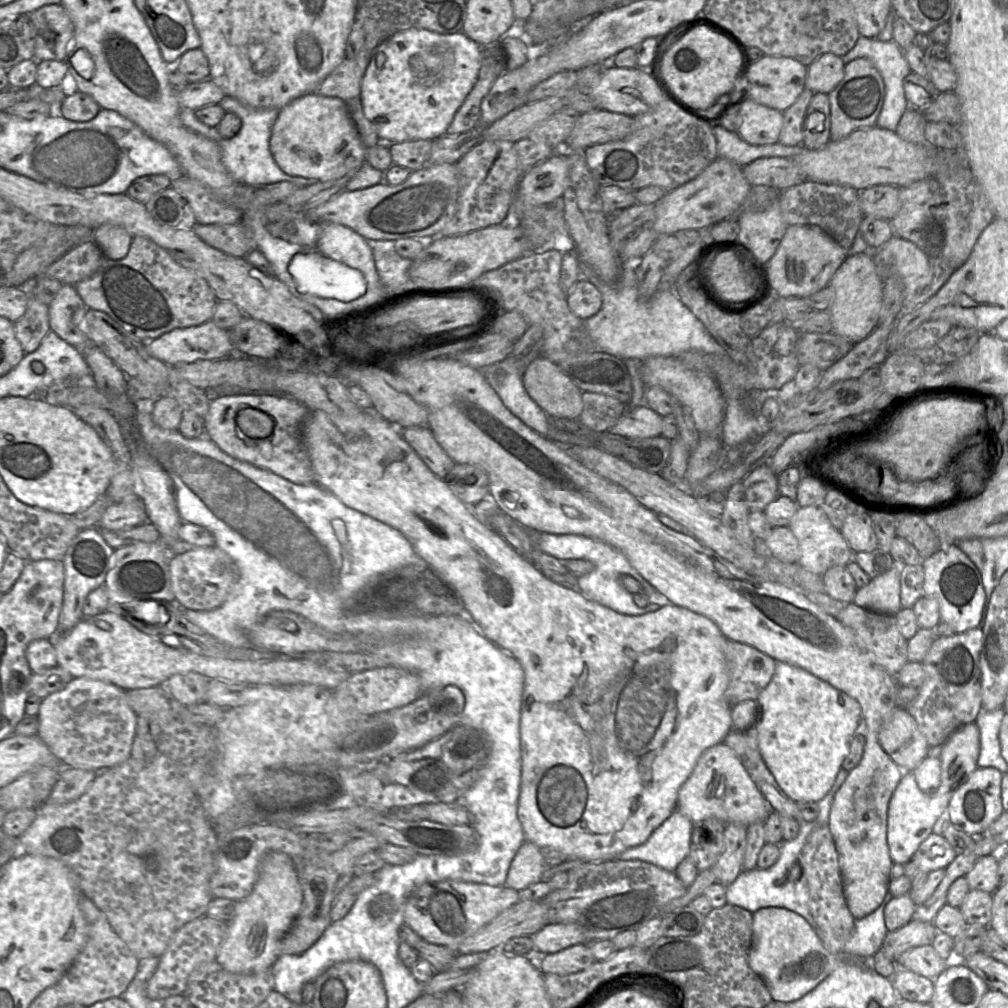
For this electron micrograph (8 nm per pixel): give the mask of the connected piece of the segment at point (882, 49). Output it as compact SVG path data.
M860 35L855 46L842 57L845 65L857 58L867 58L872 61L884 82L885 99L875 126L896 131L903 113L910 107L905 97L904 79L912 71L904 51L893 40L885 42Z

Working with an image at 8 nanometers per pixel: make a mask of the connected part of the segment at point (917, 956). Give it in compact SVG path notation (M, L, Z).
M923 945L902 953L896 965L918 975L935 979L948 967L950 962L942 959L932 945Z

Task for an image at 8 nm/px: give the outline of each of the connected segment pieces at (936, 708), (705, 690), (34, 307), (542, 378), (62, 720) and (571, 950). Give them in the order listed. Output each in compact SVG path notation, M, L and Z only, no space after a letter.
M980 626L953 636L938 637L921 661L925 679L917 696L906 706L926 737L929 747L942 747L959 727L976 721L982 709L980 652L983 628Z
M374 409L363 410L356 415L347 415L344 413L327 413L322 410L310 410L302 424L302 438L311 460L316 484L331 492L346 506L355 509L367 516L370 516L380 522L383 522L401 532L411 543L415 553L419 556L419 558L447 585L449 585L455 594L459 597L463 604L465 615L471 620L472 624L475 625L475 627L482 633L483 636L485 636L489 641L497 645L505 652L511 654L522 666L524 671L524 690L522 695L520 714L521 782L518 798L517 817L524 831L525 840L534 843L541 849L555 849L569 856L570 858L573 858L573 860L580 860L586 863L616 860L614 858L626 849L641 845L646 842L653 831L672 814L672 812L676 809L676 801L679 789L692 773L700 756L708 748L724 742L727 735L733 730L731 718L732 707L727 703L725 699L725 691L728 687L730 679L725 656L725 643L727 638L722 634L719 627L711 619L683 607L668 604L666 606L660 607L655 612L650 612L639 616L624 615L587 599L580 592L569 590L551 581L546 576L544 576L542 572L535 568L526 559L526 557L520 555L512 547L510 547L501 536L488 528L486 525L482 524L469 510L468 506L465 505L454 493L452 493L443 479L437 477L428 468L428 466L419 457L415 450L402 438L397 429L389 421L384 419L377 412L373 411Z
M30 294L26 312L14 323L14 329L26 354L38 349L42 339L50 331L48 306Z
M540 355L523 370L522 381L529 396L548 416L579 418L582 391L557 364Z
M86 677L74 678L64 689L43 698L37 714L37 736L65 767L95 771L126 762L131 757L137 729L137 714L129 706L126 690L109 682Z
M577 944L544 956L543 974L568 975L589 968L597 960L587 945Z

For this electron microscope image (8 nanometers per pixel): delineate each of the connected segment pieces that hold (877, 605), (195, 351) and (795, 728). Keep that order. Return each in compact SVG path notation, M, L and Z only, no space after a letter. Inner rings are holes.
M894 561L893 567L887 572L876 576L861 588L858 588L853 602L883 614L895 615L902 608L900 600L900 577L903 564Z
M211 320L188 328L175 329L156 339L145 343L148 353L169 366L193 363L195 361L212 361L231 357L235 352L229 331L219 328Z
M781 661L756 702L758 718L754 726L766 766L790 799L818 803L842 769L852 737L862 729L860 704L808 671Z

